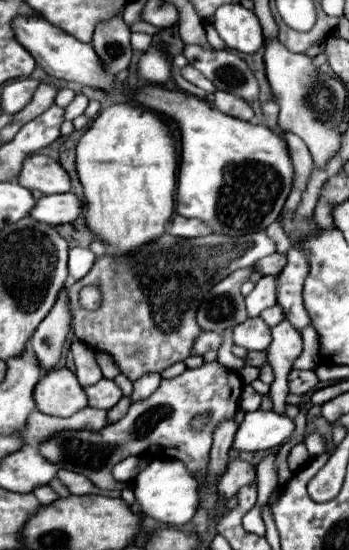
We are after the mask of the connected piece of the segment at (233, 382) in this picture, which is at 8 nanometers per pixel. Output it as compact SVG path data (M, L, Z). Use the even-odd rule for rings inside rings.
M205 362L201 368L189 372L185 370L183 374L171 380L161 380L161 386L147 400L131 404L129 412L119 422L99 432L89 432L89 430L61 432L55 438L47 440L45 444L39 444L37 448L51 462L61 464L65 470L85 474L95 486L103 490L125 488L125 484L113 480L111 468L119 460L125 460L127 456L141 456L151 452L175 454L175 460L183 460L187 470L191 474L197 474L209 462L213 430L217 428L217 424L221 424L221 420L229 420L235 416L239 408L241 392L243 392L243 382L239 380L237 372L227 370L219 362ZM203 412L211 414L211 422L201 432L193 432L189 428L191 418Z

